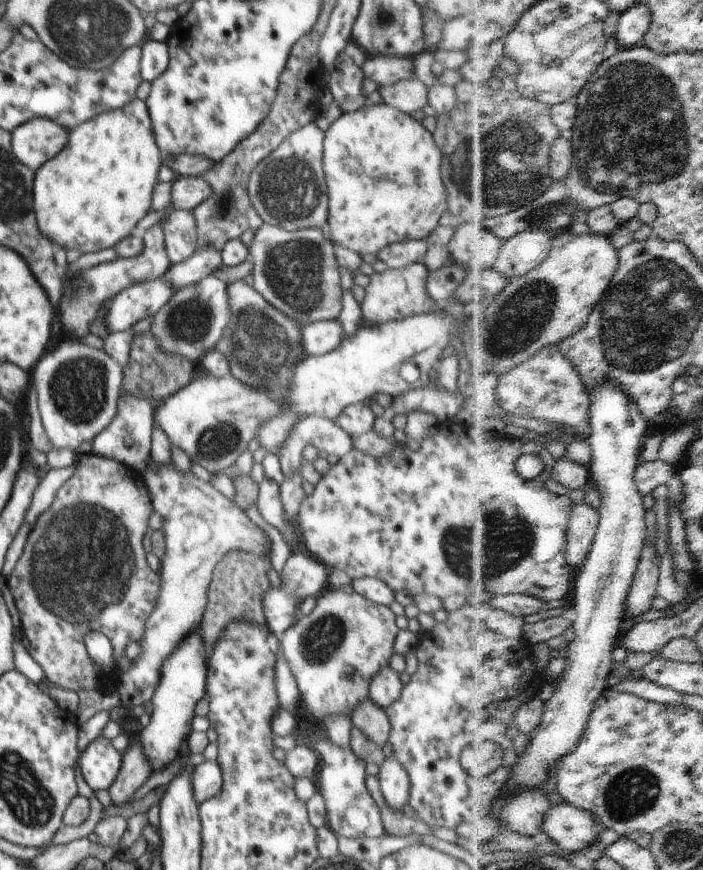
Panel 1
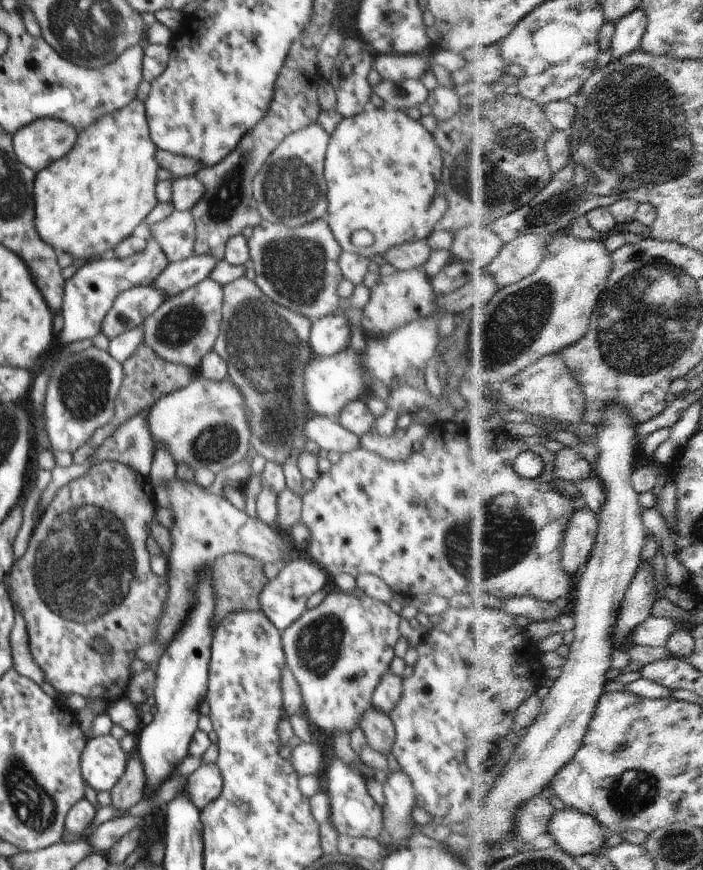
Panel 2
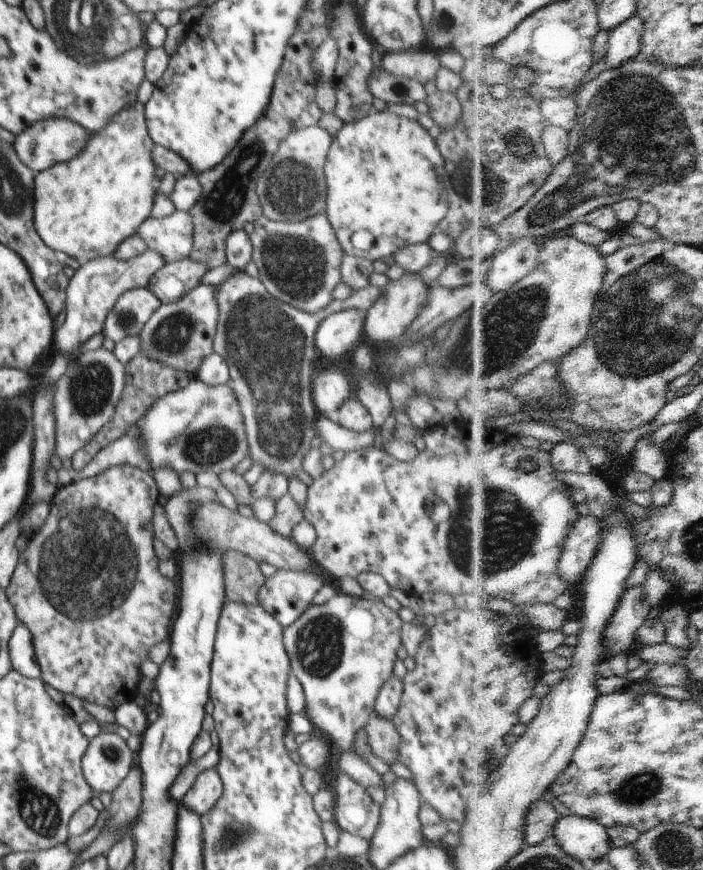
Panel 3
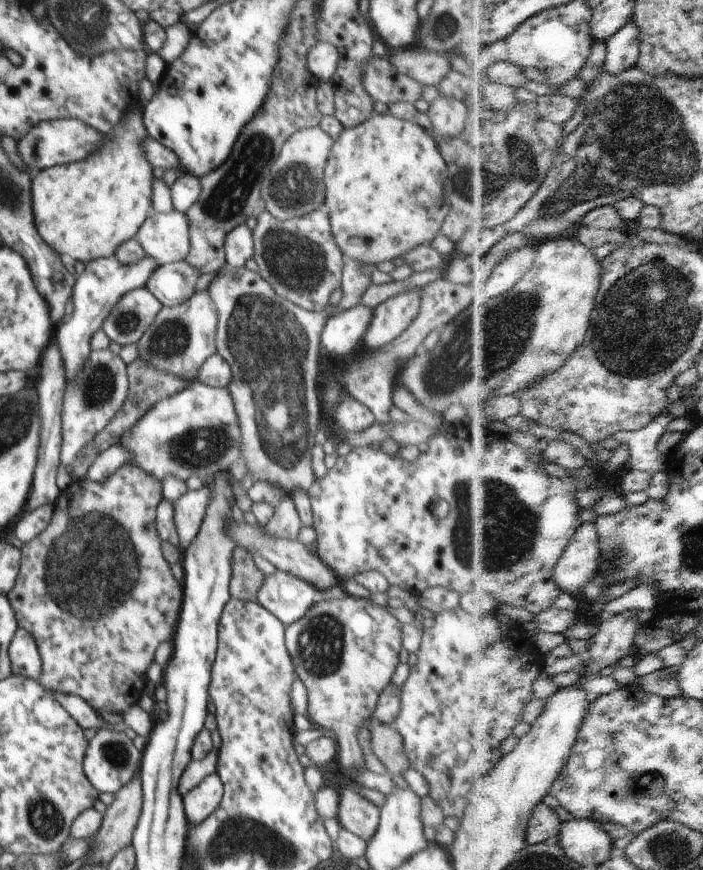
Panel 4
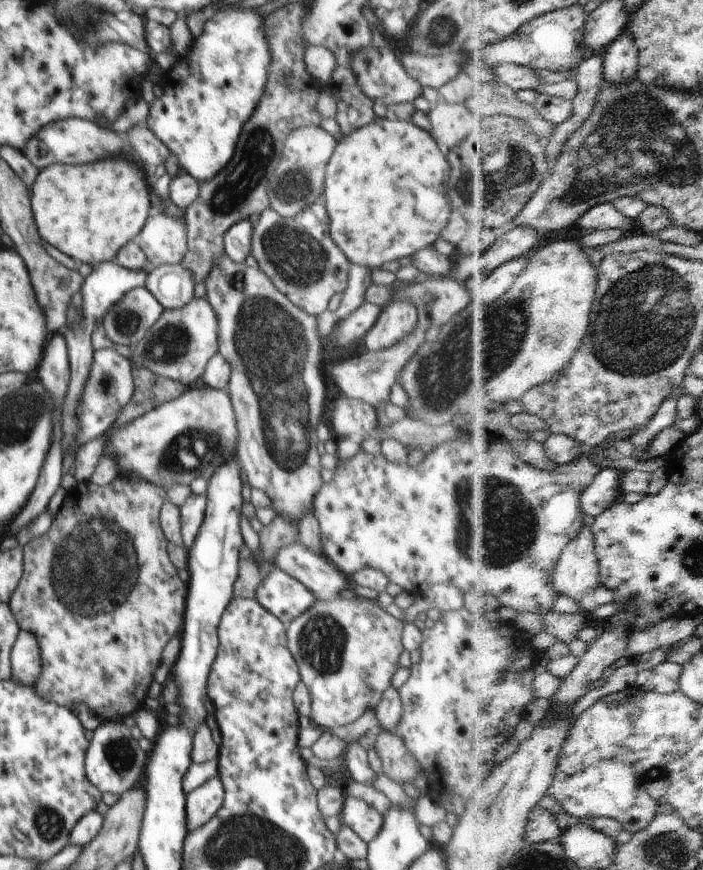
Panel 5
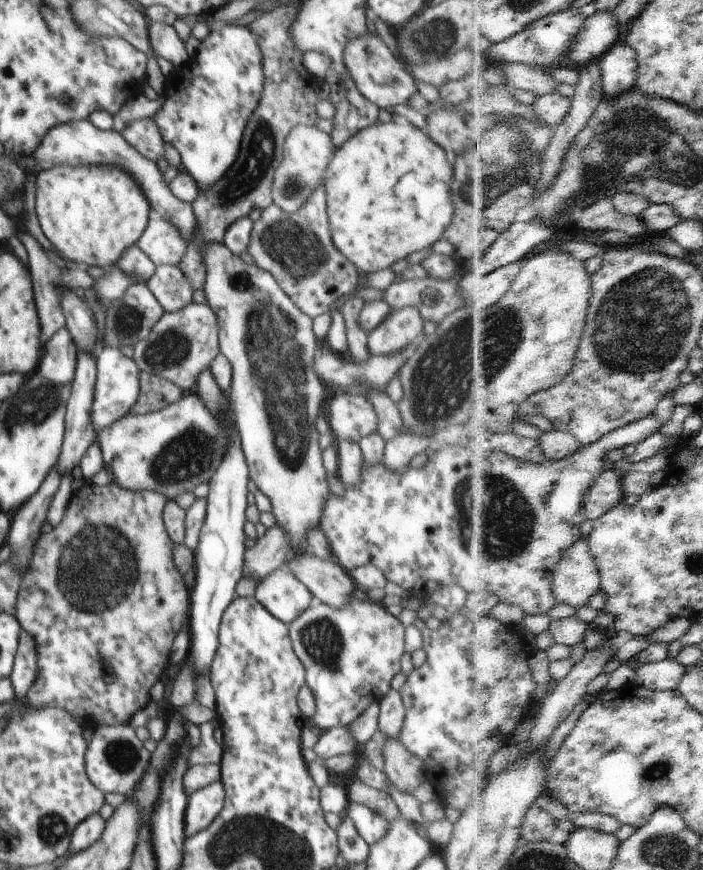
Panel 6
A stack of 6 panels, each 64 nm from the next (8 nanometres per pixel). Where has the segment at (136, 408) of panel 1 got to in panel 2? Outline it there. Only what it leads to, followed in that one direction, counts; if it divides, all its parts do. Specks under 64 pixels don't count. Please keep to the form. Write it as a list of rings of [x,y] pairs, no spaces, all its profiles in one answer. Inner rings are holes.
[[[148,411],[144,413],[138,413],[136,416],[130,418],[125,424],[119,426],[115,430],[112,436],[109,436],[100,446],[98,453],[94,454],[90,459],[81,463],[80,465],[73,464],[68,468],[62,468],[62,466],[56,465],[52,470],[52,481],[44,488],[38,506],[45,510],[45,508],[52,502],[52,499],[56,496],[57,490],[60,490],[65,484],[84,476],[91,470],[93,462],[97,461],[114,461],[134,470],[137,470],[144,476],[149,476],[153,461],[153,440],[150,434],[150,429],[147,423]]]

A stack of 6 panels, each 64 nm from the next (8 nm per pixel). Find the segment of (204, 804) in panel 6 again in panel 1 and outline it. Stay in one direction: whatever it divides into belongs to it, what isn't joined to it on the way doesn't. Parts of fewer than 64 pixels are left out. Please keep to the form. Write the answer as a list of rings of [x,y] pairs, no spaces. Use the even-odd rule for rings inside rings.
[[[205,761],[191,771],[195,801],[202,804],[216,796],[223,787],[223,776],[217,761]]]

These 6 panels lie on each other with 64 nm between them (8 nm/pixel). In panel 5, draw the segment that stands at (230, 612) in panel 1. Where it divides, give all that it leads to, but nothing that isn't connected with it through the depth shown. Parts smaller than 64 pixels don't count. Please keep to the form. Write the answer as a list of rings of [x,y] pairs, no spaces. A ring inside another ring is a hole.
[[[246,543],[240,548],[240,556],[238,556],[239,573],[238,578],[233,586],[233,596],[247,599],[255,598],[255,590],[262,582],[262,576],[254,562],[252,552]]]

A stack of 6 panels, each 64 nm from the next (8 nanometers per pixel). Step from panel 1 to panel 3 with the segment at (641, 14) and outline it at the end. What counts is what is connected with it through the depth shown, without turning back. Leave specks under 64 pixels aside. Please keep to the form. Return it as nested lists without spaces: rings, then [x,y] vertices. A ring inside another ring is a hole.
[[[637,14],[611,34],[611,47],[605,60],[608,70],[625,67],[630,61],[642,57],[641,40],[644,31],[643,18]]]

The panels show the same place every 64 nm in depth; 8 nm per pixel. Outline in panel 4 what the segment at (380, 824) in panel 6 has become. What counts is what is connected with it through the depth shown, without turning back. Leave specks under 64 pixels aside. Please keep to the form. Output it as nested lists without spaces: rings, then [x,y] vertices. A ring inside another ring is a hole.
[[[351,785],[339,792],[339,823],[365,841],[370,841],[379,825],[380,809],[354,791]]]

